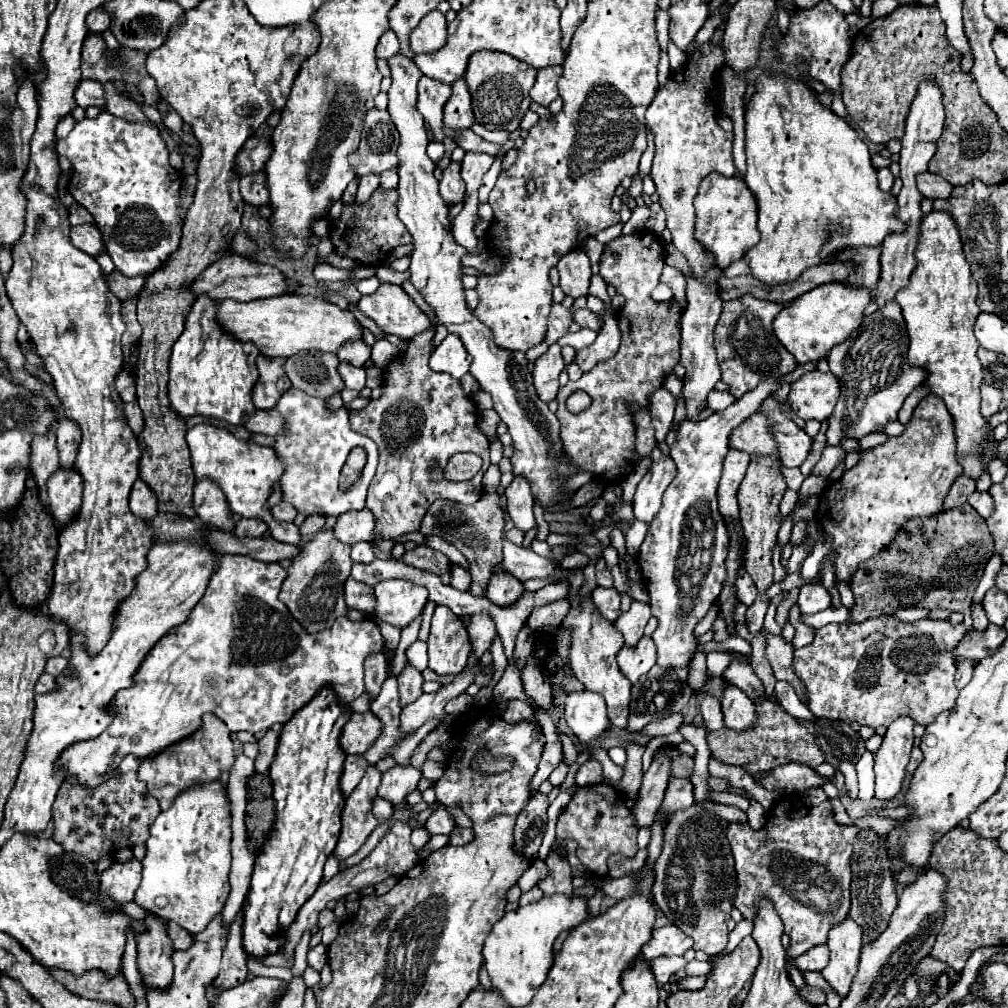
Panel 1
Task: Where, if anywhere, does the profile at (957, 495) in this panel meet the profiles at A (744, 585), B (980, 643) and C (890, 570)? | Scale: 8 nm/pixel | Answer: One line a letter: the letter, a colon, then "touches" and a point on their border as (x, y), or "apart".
A: apart
B: apart
C: touches (955, 506)

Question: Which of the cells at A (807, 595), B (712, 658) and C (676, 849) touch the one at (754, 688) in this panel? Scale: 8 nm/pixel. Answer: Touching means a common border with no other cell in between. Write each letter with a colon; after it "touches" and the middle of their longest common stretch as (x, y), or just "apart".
A: apart
B: touches (727, 666)
C: apart

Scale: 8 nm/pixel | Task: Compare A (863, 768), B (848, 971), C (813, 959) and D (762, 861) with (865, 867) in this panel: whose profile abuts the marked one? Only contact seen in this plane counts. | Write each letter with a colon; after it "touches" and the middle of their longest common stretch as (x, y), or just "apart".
A: apart
B: touches (858, 926)
C: apart
D: touches (851, 873)

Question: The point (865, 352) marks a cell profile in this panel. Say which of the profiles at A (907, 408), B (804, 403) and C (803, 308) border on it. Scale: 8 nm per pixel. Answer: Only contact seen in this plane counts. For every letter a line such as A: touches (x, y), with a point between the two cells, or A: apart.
A: touches (905, 399)
B: touches (839, 392)
C: touches (847, 337)

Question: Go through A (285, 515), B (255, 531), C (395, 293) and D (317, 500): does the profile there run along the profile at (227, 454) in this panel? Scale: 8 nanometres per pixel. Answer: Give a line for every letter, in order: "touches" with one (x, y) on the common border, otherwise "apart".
A: touches (277, 520)
B: touches (255, 517)
C: apart
D: touches (282, 469)

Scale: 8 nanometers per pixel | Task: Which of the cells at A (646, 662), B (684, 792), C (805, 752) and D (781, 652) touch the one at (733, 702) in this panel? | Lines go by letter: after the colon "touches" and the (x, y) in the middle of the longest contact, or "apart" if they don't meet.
A: apart
B: apart
C: touches (747, 730)
D: apart

